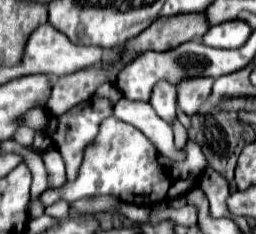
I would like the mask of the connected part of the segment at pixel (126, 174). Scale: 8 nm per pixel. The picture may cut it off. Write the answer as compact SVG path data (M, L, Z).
M110 116L100 124L100 132L94 138L94 142L86 146L84 162L80 166L76 180L66 184L62 192L44 192L42 202L44 206L50 206L58 198L74 202L88 196L108 194L128 204L152 206L164 200L180 198L198 184L198 178L206 168L206 158L202 156L202 148L198 148L198 142L188 140L182 152L186 154L182 162L166 158L136 126Z

